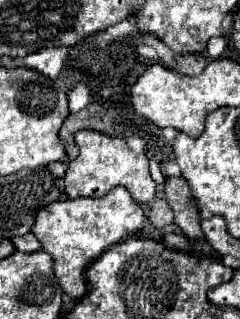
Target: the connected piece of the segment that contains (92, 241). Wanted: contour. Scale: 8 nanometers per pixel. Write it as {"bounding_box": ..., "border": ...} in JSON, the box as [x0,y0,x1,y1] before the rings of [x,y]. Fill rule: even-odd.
{"bounding_box":[32,186,144,300],"border":[[[118,186],[112,188],[112,192],[102,198],[76,198],[48,204],[46,208],[42,208],[42,212],[38,212],[38,220],[34,222],[32,234],[40,240],[42,248],[52,256],[54,274],[58,276],[62,290],[70,298],[78,300],[86,294],[84,270],[90,266],[90,262],[94,262],[110,246],[124,240],[128,234],[140,230],[142,222],[144,212],[132,200],[130,192]]]}

